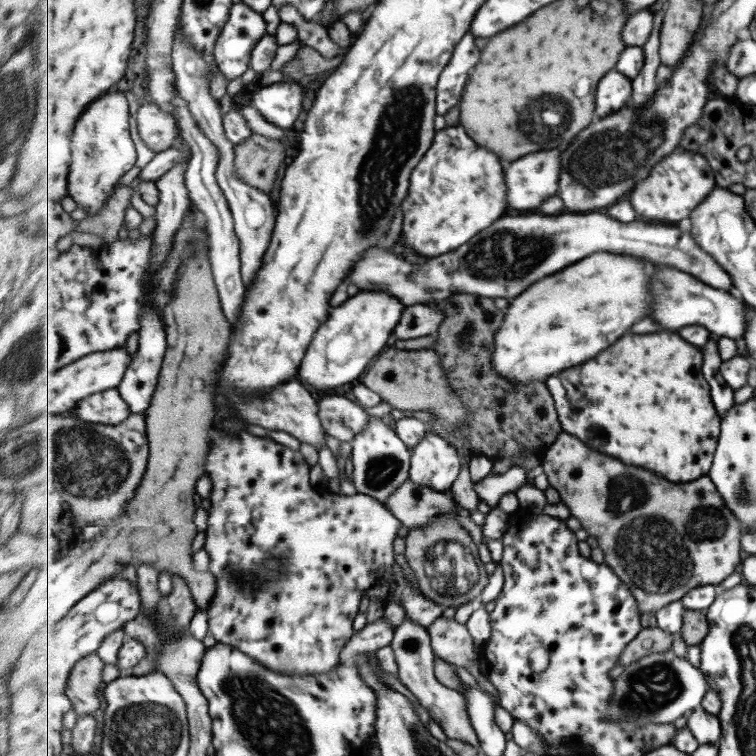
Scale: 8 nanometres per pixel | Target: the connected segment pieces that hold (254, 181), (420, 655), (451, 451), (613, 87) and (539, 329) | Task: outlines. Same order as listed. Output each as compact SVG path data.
M253 134L245 143L237 145L236 154L237 177L267 195L276 196L282 172L289 162L284 144Z
M407 618L397 628L395 640L393 640L391 646L398 666L400 683L418 699L420 705L428 711L430 718L438 723L448 738L464 740L473 744L475 749L482 752L480 737L476 733L475 727L472 726L467 712L468 702L465 695L458 690L443 686L433 672L436 655L433 651L432 642L427 626L415 623L413 618Z
M425 433L418 446L412 448L410 479L417 484L449 492L461 472L461 457L447 439Z
M616 68L601 80L597 89L596 114L599 117L609 116L621 110L633 96L632 80Z
M596 252L557 272L555 276L535 282L529 290L525 290L525 296L519 296L515 304L511 302L505 310L504 322L496 332L496 350L492 354L492 364L495 364L496 371L513 384L548 382L550 376L566 368L585 364L607 346L615 344L633 326L633 322L647 316L649 276L645 272L645 266L647 260L641 258L619 256L615 252Z

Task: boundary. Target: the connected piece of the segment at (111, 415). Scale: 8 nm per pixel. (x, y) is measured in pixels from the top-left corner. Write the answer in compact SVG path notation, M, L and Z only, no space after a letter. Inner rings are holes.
M113 388L84 398L73 414L89 423L119 425L127 421L132 413L120 389Z

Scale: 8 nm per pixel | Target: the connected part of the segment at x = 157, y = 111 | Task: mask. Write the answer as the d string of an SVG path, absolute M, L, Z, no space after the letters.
M157 103L142 105L136 115L139 138L155 154L176 146L178 120Z

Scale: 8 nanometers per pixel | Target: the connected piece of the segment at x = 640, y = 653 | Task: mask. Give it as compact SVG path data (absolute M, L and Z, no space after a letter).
M645 628L633 643L625 648L621 655L620 664L627 667L630 664L637 663L643 657L650 656L654 653L667 653L673 647L675 641L674 635L662 630L661 628Z

